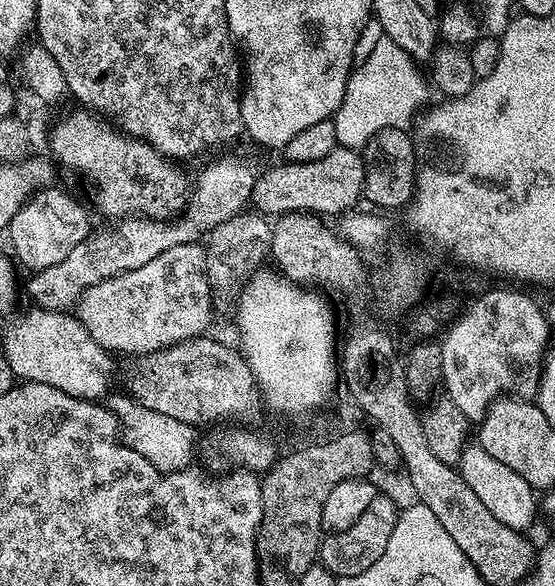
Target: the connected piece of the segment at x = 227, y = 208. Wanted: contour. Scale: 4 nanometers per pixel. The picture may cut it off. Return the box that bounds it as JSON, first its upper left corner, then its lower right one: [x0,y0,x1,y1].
[27,159,256,312]

